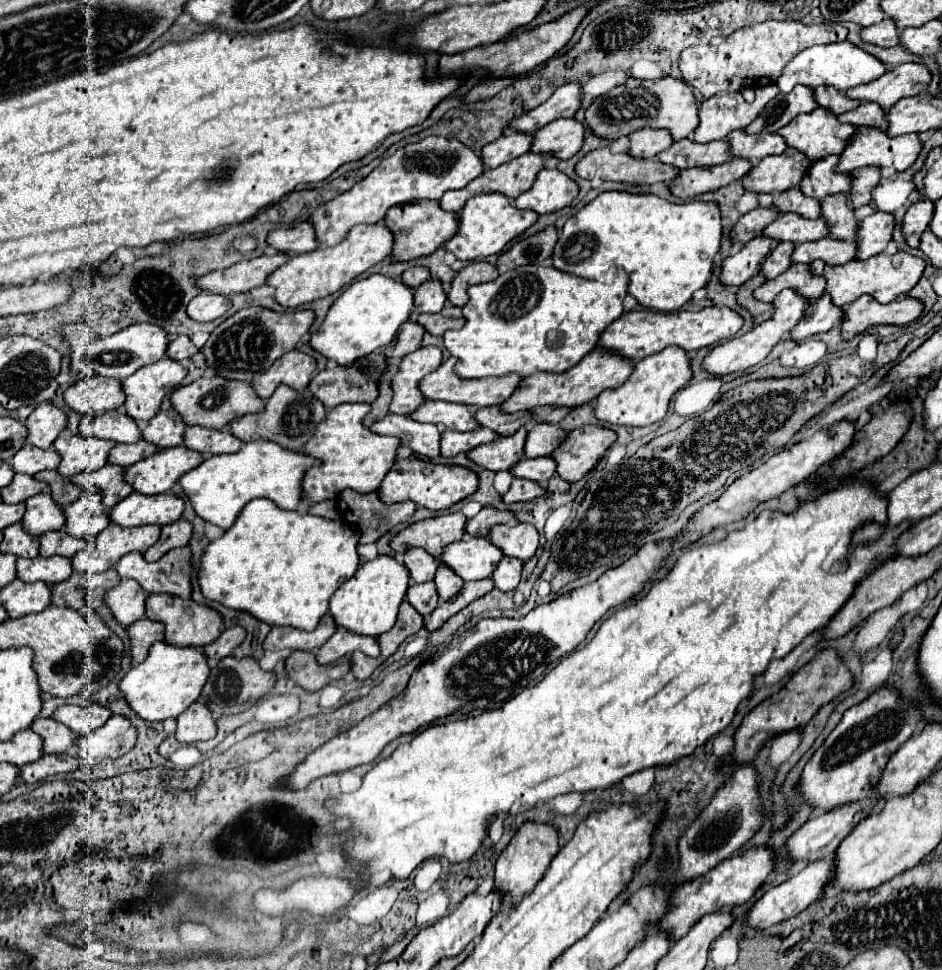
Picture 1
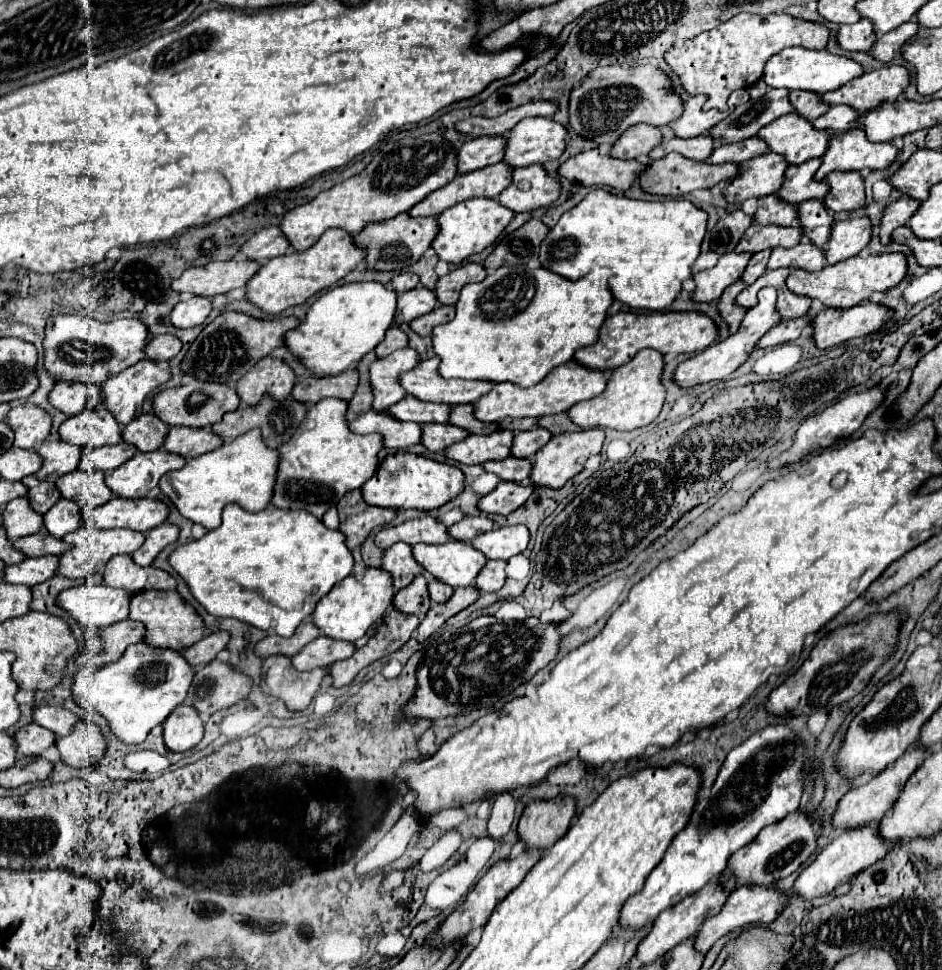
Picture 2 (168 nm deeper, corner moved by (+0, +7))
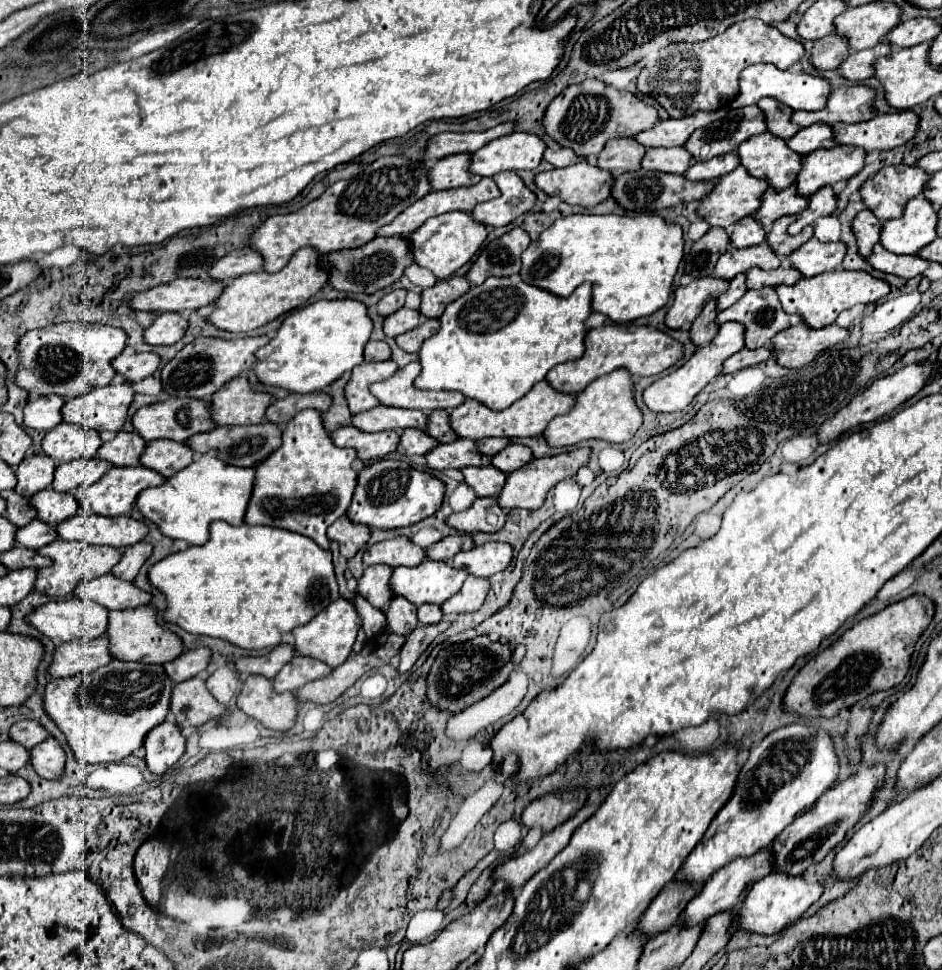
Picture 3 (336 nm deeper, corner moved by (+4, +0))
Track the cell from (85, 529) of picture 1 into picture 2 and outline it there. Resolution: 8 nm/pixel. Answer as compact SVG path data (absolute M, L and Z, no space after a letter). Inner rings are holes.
M58 500L46 514L44 514L44 528L48 534L62 538L68 532L74 532L80 526L80 510L78 504L72 500Z

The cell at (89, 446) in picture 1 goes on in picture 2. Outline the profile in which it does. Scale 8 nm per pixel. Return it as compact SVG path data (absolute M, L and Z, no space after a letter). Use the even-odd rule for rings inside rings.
M50 438L44 444L36 448L36 452L42 458L42 468L34 474L38 480L56 480L58 476L64 476L68 472L74 472L78 468L80 460L80 448L66 444L58 438Z

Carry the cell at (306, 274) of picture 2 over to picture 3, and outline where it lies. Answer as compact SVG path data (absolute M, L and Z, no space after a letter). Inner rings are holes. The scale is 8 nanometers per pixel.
M304 247L294 253L290 263L278 271L258 271L258 273L246 273L238 279L232 279L224 293L216 301L216 311L208 317L210 323L214 323L218 329L226 331L252 331L258 329L276 317L304 305L312 295L316 295L330 279L330 269L322 267L320 253L314 247Z

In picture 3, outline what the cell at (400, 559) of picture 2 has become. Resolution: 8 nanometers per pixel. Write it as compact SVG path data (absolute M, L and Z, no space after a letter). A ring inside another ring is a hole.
M382 563L370 565L364 569L364 575L358 581L358 593L362 593L370 601L370 605L386 609L386 605L392 599L390 577L392 577L392 567L386 567Z

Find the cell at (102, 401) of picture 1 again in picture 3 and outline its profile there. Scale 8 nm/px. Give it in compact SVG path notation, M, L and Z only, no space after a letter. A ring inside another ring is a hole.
M44 395L34 397L24 409L24 427L32 429L46 429L50 431L58 423L62 423L62 407L66 399L60 395ZM52 407L52 411L50 411Z

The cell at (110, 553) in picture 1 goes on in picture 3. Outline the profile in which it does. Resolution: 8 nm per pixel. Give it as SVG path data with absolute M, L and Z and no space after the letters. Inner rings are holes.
M56 539L54 543L38 549L38 553L46 555L54 561L50 567L38 569L38 577L36 577L36 591L46 593L50 597L66 597L68 593L72 593L76 589L76 585L80 581L88 583L104 573L110 573L110 569L122 557L122 551L112 545L86 545L80 541L64 541L64 539Z

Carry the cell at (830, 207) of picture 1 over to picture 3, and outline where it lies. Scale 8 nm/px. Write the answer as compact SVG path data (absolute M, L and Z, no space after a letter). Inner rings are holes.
M786 215L782 219L776 219L772 229L768 231L768 243L774 247L774 251L780 255L790 255L794 253L798 247L802 247L810 237L814 237L814 227L808 225L804 227L798 235L790 235L788 233L788 225L794 223L798 219L798 215Z

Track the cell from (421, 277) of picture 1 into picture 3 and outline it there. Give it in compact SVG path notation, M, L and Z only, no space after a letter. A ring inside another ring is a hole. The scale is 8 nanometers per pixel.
M394 289L394 291L390 291L388 295L384 295L384 297L378 301L378 305L376 305L378 313L384 315L384 317L388 317L390 313L398 311L400 307L404 307L404 297L406 297L406 293L408 293L406 289Z

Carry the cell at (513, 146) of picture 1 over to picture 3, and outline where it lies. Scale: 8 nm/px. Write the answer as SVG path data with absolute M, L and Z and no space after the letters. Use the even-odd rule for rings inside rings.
M458 153L442 157L432 169L430 169L430 183L434 183L434 189L454 189L464 185L474 185L482 177L470 173L470 153Z

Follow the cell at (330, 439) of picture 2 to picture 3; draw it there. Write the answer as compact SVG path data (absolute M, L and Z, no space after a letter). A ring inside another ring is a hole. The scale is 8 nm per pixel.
M318 409L300 411L284 429L282 445L268 459L256 465L256 481L254 481L254 497L250 499L250 507L246 511L246 523L252 525L272 525L282 527L300 535L312 535L320 547L330 547L326 537L326 529L346 513L352 501L352 493L358 483L358 471L354 469L354 461L358 461L356 449L336 447L332 443L330 433L324 427L322 413Z

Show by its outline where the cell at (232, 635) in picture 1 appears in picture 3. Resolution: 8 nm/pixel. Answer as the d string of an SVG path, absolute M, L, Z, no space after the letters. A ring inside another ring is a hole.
M198 647L198 649L182 653L174 661L166 663L164 669L174 683L180 683L180 681L196 677L200 671L204 671L210 663L210 657L212 657L212 651L208 647Z

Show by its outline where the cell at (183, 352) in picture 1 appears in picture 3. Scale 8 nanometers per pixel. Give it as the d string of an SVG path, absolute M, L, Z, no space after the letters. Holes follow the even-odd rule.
M122 353L114 359L114 369L122 373L128 381L140 381L160 367L162 359L156 353Z

